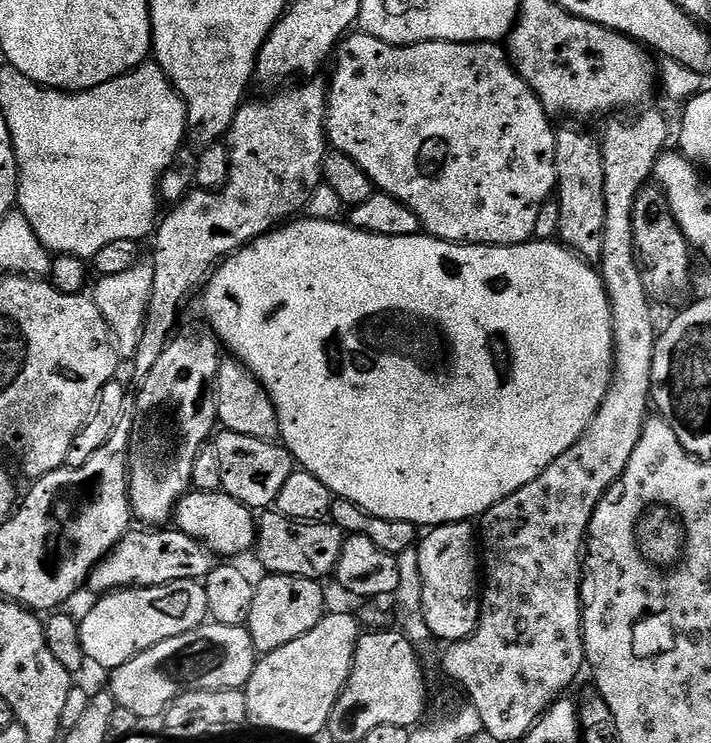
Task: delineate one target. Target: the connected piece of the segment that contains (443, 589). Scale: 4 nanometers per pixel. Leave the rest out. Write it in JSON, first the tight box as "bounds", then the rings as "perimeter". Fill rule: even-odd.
{"bounds":[418,523,482,641],"perimeter":[[[471,523],[437,524],[418,544],[418,570],[422,570],[422,606],[426,626],[438,641],[471,636],[478,626],[482,595],[482,568],[478,563],[478,536]]]}

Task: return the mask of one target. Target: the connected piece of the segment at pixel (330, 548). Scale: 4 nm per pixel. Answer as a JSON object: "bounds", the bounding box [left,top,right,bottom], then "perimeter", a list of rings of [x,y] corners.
{"bounds":[254,510,346,581],"perimeter":[[[264,510],[258,516],[254,553],[265,573],[323,581],[324,576],[331,577],[335,573],[345,539],[346,533],[331,522],[303,524],[275,510]]]}

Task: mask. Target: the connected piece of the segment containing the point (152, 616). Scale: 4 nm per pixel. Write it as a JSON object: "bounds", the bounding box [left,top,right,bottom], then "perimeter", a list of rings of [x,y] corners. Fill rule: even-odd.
{"bounds":[79,580,209,670],"perimeter":[[[183,580],[170,582],[153,588],[122,588],[119,592],[110,592],[99,597],[100,600],[88,613],[84,620],[79,621],[80,641],[84,655],[100,668],[111,670],[130,662],[138,654],[150,650],[150,646],[158,646],[166,638],[178,638],[178,634],[186,634],[190,630],[199,628],[209,619],[206,606],[206,590],[198,580]]]}

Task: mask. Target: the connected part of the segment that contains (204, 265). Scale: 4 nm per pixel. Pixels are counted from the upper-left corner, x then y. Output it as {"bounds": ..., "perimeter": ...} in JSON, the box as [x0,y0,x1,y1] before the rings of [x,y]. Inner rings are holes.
{"bounds":[134,78,330,377],"perimeter":[[[308,78],[301,84],[304,84],[301,88],[288,86],[275,94],[265,95],[268,96],[265,100],[249,99],[241,104],[226,137],[230,174],[223,188],[196,188],[189,191],[171,209],[172,213],[165,220],[163,217],[159,221],[154,232],[156,241],[152,244],[152,292],[148,296],[148,316],[142,321],[144,329],[134,361],[137,377],[146,377],[150,370],[154,370],[154,362],[162,358],[165,346],[177,331],[176,315],[179,314],[184,299],[207,281],[216,265],[232,253],[245,248],[256,237],[267,236],[297,214],[303,213],[307,209],[310,194],[314,194],[316,187],[322,183],[324,157],[330,148],[328,134],[324,130],[330,88],[320,78]]]}

